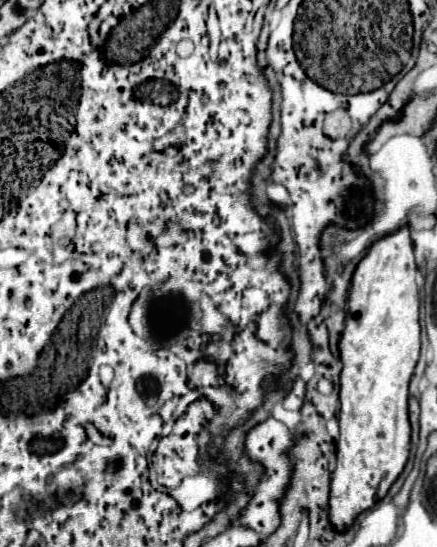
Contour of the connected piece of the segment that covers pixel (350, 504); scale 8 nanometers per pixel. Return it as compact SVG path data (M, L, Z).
M402 227L396 233L376 241L368 255L358 263L354 277L352 277L352 287L350 287L350 297L348 297L348 313L346 313L346 327L340 339L340 359L344 363L344 369L340 373L340 411L338 411L338 423L340 423L340 439L336 443L336 469L332 473L332 483L330 483L330 519L334 527L350 527L354 519L364 513L366 509L372 509L392 487L392 483L398 479L402 473L408 453L410 453L410 421L408 421L408 385L412 371L418 363L420 355L420 325L418 325L418 287L416 287L416 263L414 263L414 249L410 241L410 229Z

